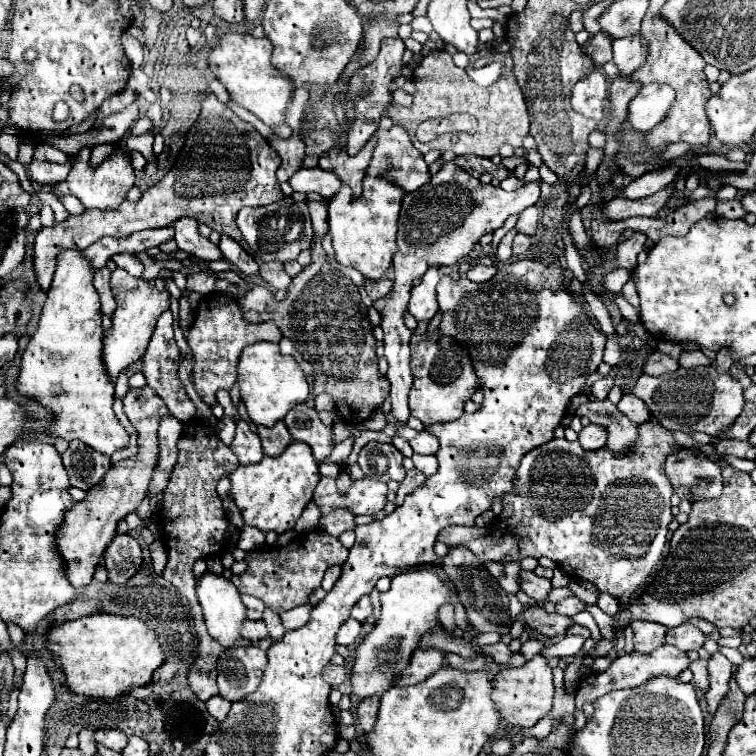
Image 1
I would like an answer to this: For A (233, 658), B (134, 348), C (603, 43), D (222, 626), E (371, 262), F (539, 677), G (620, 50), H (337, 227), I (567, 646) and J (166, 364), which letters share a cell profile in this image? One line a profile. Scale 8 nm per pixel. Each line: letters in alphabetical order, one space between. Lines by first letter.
A
B
C
D
E H
F
G
I
J

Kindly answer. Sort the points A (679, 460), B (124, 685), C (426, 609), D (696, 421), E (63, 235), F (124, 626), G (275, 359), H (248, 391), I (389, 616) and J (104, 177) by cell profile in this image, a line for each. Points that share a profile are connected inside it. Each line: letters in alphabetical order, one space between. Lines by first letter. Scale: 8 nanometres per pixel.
A
B F
C I
D
E
G H
J

